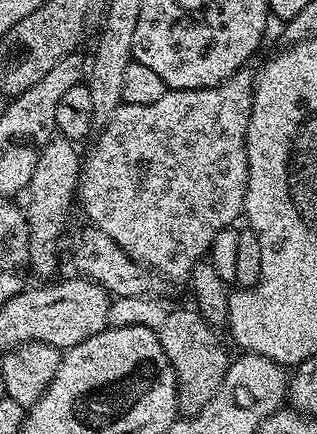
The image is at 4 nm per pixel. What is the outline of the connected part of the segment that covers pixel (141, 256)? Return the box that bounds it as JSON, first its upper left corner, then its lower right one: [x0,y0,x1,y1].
[77,71,255,282]

